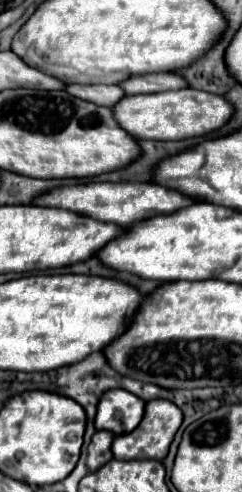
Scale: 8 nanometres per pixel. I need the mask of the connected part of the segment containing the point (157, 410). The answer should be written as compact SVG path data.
M149 400L145 404L145 416L141 420L141 424L129 432L129 434L123 434L123 436L117 436L113 440L113 454L117 460L163 460L167 456L167 450L169 450L169 444L175 436L175 432L179 430L183 422L183 414L181 410L173 404L173 402L167 402L167 400Z

